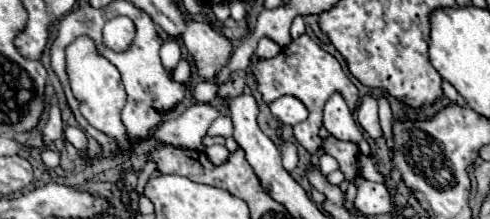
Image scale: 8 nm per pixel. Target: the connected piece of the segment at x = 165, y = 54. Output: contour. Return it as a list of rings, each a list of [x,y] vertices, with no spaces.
[[[171,40],[169,44],[163,44],[163,48],[161,48],[161,62],[163,62],[165,70],[173,72],[179,60],[181,60],[181,46],[179,46],[179,42]]]

